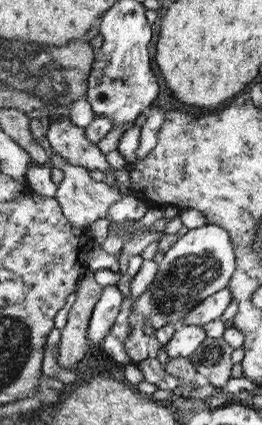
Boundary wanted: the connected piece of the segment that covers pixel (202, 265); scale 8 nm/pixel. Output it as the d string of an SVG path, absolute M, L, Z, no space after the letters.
M208 223L189 229L164 254L153 282L136 298L137 325L156 330L168 324L180 326L180 321L206 297L228 288L234 273L235 253L229 230Z

